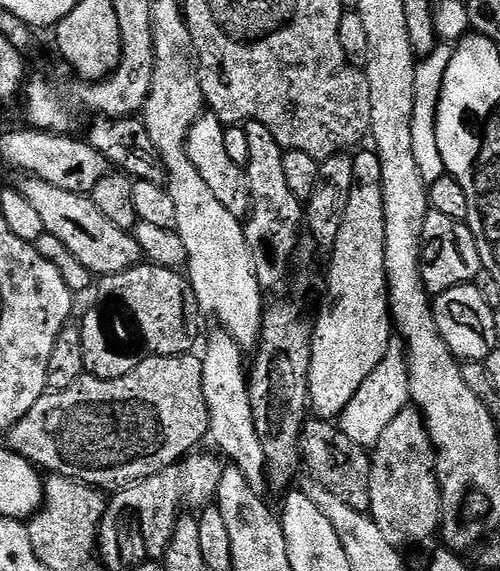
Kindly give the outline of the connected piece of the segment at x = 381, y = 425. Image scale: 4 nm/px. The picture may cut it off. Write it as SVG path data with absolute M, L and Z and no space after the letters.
M393 337L386 349L386 357L378 361L378 369L374 369L374 373L370 373L370 377L362 381L358 393L350 397L350 405L346 405L338 420L339 429L359 447L371 449L375 447L378 437L382 437L382 432L389 427L390 421L394 421L394 417L398 417L398 413L409 406L411 397L408 357L403 342Z

